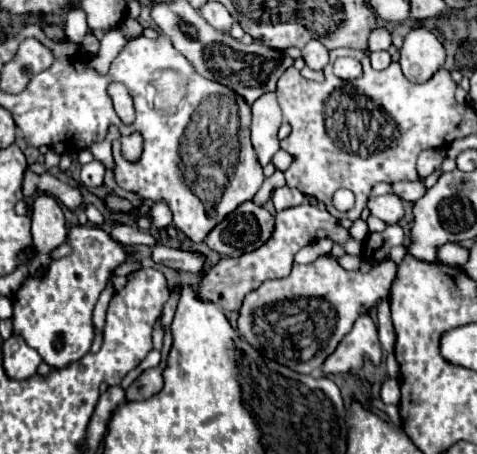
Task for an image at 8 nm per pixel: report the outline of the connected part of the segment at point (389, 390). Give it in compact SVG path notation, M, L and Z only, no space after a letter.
M387 379L381 387L381 401L385 405L399 405L401 401L401 385L399 379Z

